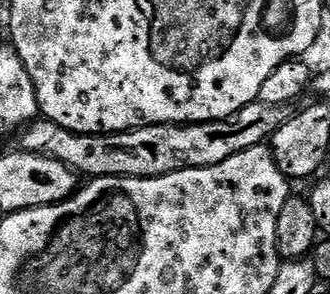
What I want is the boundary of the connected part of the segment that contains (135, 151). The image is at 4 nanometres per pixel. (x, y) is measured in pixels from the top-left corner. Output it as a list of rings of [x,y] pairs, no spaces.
[[[257,102],[228,114],[228,118],[209,120],[199,124],[150,124],[146,128],[133,128],[130,132],[100,134],[76,134],[56,126],[56,122],[39,118],[21,129],[21,151],[35,152],[48,158],[56,158],[86,178],[96,176],[163,176],[189,168],[207,168],[224,162],[237,152],[248,150],[257,144],[266,144],[274,131],[292,115],[286,106],[268,106]]]

